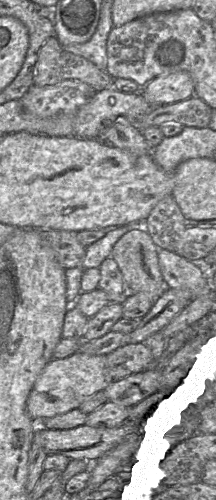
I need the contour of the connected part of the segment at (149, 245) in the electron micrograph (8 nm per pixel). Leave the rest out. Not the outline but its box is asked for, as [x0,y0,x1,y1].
[112,231,170,297]

